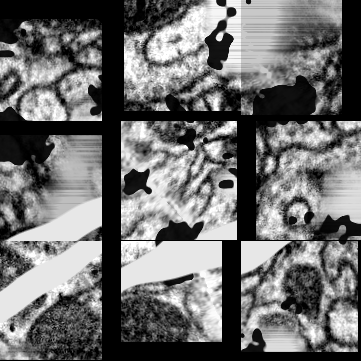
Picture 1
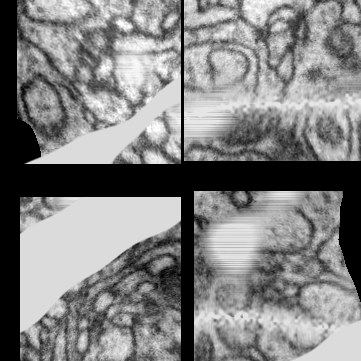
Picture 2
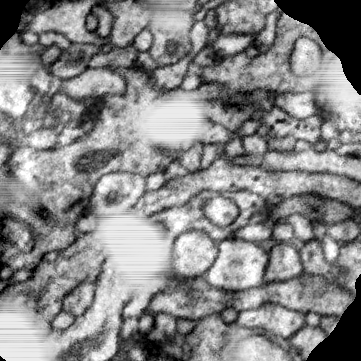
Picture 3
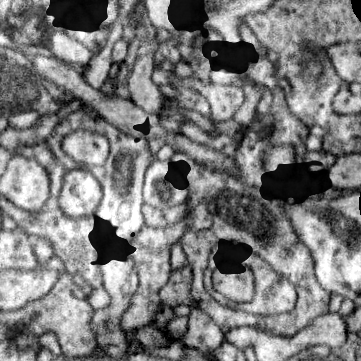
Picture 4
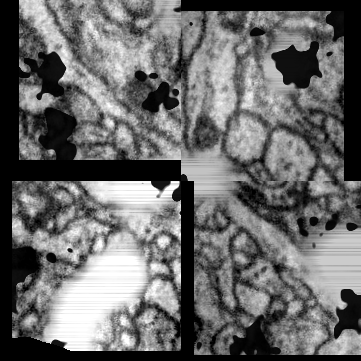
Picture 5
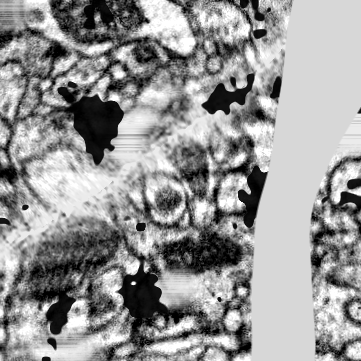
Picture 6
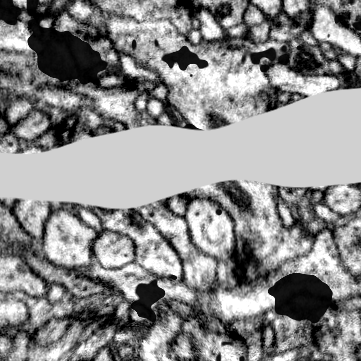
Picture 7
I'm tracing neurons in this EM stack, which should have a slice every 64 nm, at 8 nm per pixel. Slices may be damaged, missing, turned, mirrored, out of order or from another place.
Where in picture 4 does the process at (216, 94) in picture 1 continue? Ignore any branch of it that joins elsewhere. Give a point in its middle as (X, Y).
(225, 355)

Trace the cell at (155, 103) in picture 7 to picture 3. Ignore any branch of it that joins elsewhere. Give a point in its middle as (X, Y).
(190, 162)

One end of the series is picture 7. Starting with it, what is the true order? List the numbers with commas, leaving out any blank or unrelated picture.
7, 3, 5, 4, 2, 6, 1

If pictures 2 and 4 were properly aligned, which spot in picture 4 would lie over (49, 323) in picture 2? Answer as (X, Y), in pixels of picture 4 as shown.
(157, 81)

